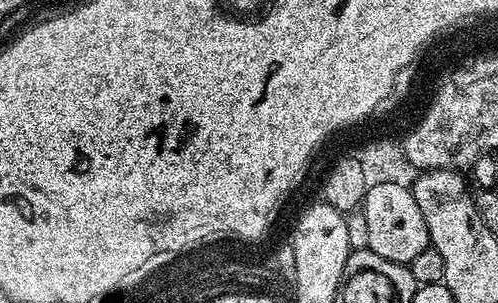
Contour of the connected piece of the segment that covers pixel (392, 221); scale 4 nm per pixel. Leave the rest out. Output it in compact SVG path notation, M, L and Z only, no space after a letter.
M398 183L371 186L365 192L363 210L368 226L368 249L375 251L375 255L383 255L388 261L408 263L419 251L430 248L427 223L423 223L423 211L419 211L419 203L415 203L412 188Z

